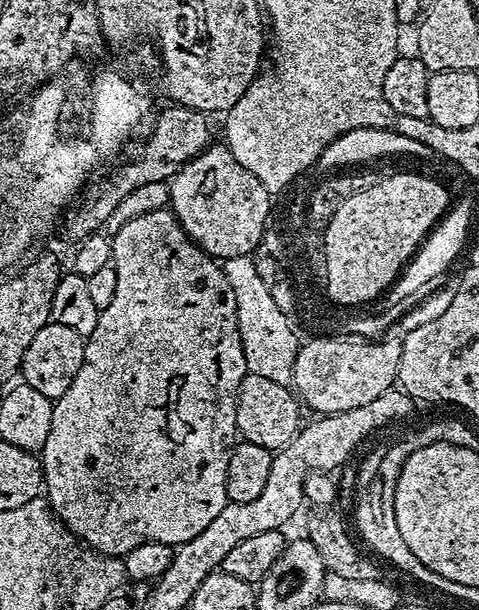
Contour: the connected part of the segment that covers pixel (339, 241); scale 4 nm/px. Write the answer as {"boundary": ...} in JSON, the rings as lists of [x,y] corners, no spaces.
{"boundary":[[[400,171],[397,175],[388,175],[385,179],[378,180],[377,183],[369,182],[361,195],[357,195],[356,198],[349,197],[348,200],[342,201],[338,205],[338,211],[330,217],[326,228],[324,228],[328,232],[328,264],[331,267],[331,280],[333,281],[334,287],[338,289],[340,297],[349,302],[352,302],[352,300],[366,299],[372,303],[373,300],[377,300],[384,295],[385,291],[395,282],[400,272],[403,271],[405,263],[411,259],[417,251],[417,248],[428,238],[428,234],[432,228],[443,218],[449,206],[450,196],[448,197],[448,191],[438,180],[427,179],[424,175],[415,175],[412,171]]]}

